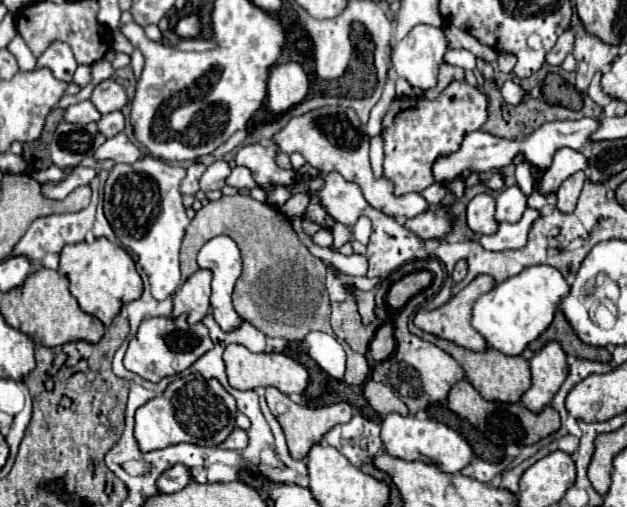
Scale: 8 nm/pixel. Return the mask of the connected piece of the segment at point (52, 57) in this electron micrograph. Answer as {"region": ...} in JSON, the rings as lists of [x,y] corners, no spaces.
{"region":[[[54,42],[48,46],[48,50],[38,58],[40,68],[50,68],[54,76],[62,82],[72,82],[72,76],[78,68],[78,62],[72,56],[72,50],[64,42]]]}

